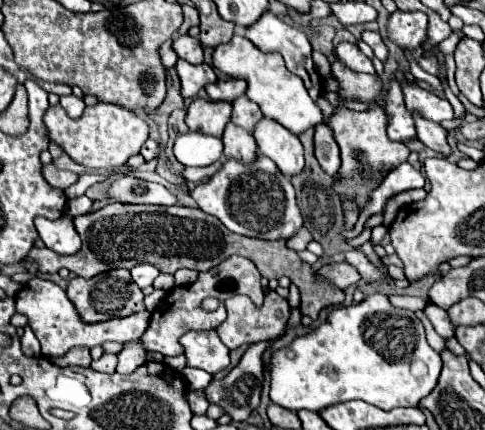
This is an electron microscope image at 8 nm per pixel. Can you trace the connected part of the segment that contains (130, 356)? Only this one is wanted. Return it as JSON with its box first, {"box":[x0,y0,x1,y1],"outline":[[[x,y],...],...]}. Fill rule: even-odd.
{"box":[117,340,147,374],"outline":[[[139,340],[129,342],[125,346],[127,348],[119,354],[119,366],[117,366],[117,372],[121,372],[121,374],[129,374],[135,368],[139,368],[145,362],[145,356],[147,356],[147,352],[139,346]]]}

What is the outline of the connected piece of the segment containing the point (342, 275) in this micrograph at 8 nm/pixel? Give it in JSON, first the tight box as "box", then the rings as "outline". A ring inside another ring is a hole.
{"box":[317,264,361,290],"outline":[[[327,264],[327,266],[323,266],[319,272],[317,272],[321,278],[327,278],[327,280],[331,280],[337,288],[341,288],[341,290],[345,290],[345,288],[349,288],[351,284],[355,284],[355,282],[359,282],[361,280],[361,276],[359,276],[359,272],[353,268],[353,266],[349,266],[349,264]]]}

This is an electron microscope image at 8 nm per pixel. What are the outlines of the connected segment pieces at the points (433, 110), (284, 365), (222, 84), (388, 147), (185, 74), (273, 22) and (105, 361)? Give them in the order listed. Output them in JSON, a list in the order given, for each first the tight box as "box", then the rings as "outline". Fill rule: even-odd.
[{"box":[401,82,453,122],"outline":[[[405,82],[401,90],[405,94],[405,104],[411,112],[417,110],[417,112],[421,112],[421,116],[435,120],[435,122],[443,122],[443,120],[453,118],[453,108],[445,98],[439,98],[439,96],[419,88],[417,84],[411,84],[411,82]]]},{"box":[269,294,439,412],"outline":[[[371,294],[359,304],[329,312],[327,320],[277,352],[269,360],[271,400],[289,410],[319,412],[331,404],[365,400],[381,410],[419,406],[439,378],[439,354],[427,344],[421,320],[411,310],[395,308],[385,294]],[[367,338],[387,342],[389,362]]]},{"box":[205,78,247,102],"outline":[[[227,78],[227,80],[219,80],[217,84],[205,86],[205,92],[211,100],[225,100],[225,102],[233,102],[233,98],[243,96],[245,90],[247,90],[247,82],[241,78]]]},{"box":[329,106,409,208],"outline":[[[343,106],[337,108],[333,118],[329,120],[329,126],[335,134],[335,140],[341,148],[341,178],[333,184],[335,192],[339,196],[349,196],[353,198],[359,208],[365,206],[367,196],[371,190],[375,190],[381,184],[381,166],[387,170],[397,168],[401,162],[407,160],[409,148],[405,144],[393,142],[387,136],[387,116],[379,106],[371,106],[369,112],[353,112]]]},{"box":[175,60,217,98],"outline":[[[177,60],[175,64],[177,76],[181,80],[181,96],[183,98],[195,98],[197,92],[209,84],[217,82],[217,76],[209,64],[189,64],[185,60]]]},{"box":[245,10,323,100],"outline":[[[265,10],[265,14],[261,14],[261,18],[257,22],[253,22],[253,26],[247,26],[245,30],[245,36],[257,46],[261,48],[263,52],[279,52],[287,64],[287,68],[297,74],[303,82],[305,82],[305,88],[309,92],[309,96],[313,100],[317,100],[321,96],[321,90],[323,90],[323,78],[321,74],[317,72],[313,60],[311,60],[311,42],[307,38],[307,34],[295,26],[289,26],[285,22],[281,22],[273,12]]]},{"box":[91,354,117,372],"outline":[[[103,354],[99,360],[93,360],[91,362],[91,368],[97,370],[97,372],[115,372],[115,366],[117,366],[117,356],[115,354]]]}]

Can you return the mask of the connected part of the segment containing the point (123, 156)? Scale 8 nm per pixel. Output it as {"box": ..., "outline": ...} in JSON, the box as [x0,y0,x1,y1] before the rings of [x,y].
{"box":[43,102,149,170],"outline":[[[97,102],[91,108],[87,106],[83,116],[77,120],[69,118],[67,112],[61,108],[61,104],[49,106],[43,122],[49,134],[49,142],[55,142],[57,146],[61,146],[73,162],[85,168],[97,168],[97,170],[107,170],[107,168],[127,164],[131,156],[139,154],[141,146],[149,138],[149,126],[141,116],[137,116],[135,112],[123,106],[105,104],[105,102]]]}

